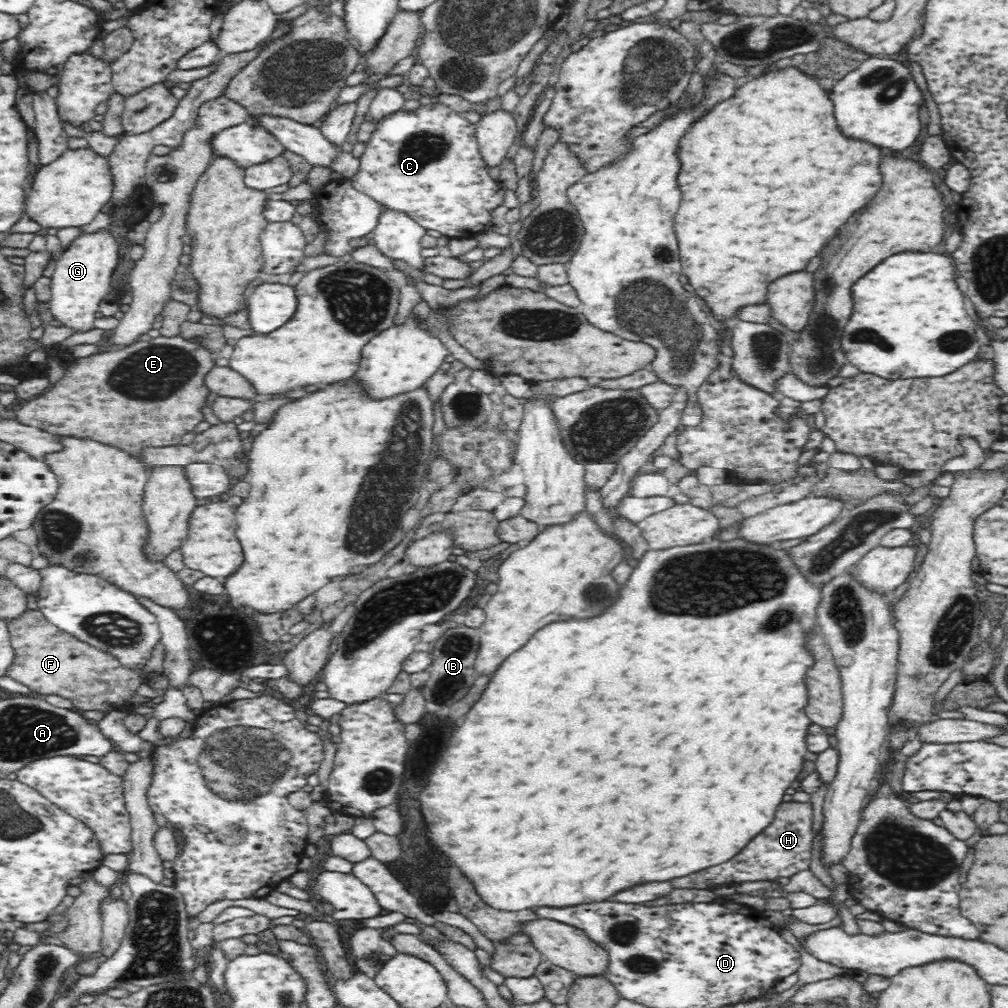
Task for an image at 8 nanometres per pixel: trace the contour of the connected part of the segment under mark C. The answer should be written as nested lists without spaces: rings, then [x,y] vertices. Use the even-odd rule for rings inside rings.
[[[442,103],[421,105],[414,111],[402,110],[386,116],[376,123],[376,129],[365,143],[358,172],[350,180],[351,184],[358,193],[374,199],[376,203],[408,213],[426,230],[438,230],[451,239],[476,237],[490,230],[493,215],[504,209],[506,194],[506,188],[488,173],[489,164],[478,148],[476,132],[475,125]]]

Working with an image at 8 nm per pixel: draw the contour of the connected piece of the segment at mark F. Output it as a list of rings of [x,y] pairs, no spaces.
[[[26,610],[18,620],[8,622],[8,630],[15,652],[15,660],[9,669],[9,676],[38,694],[68,699],[76,707],[73,710],[78,712],[96,710],[108,714],[112,711],[126,710],[126,704],[136,696],[138,688],[142,684],[149,683],[149,680],[144,680],[145,676],[142,676],[143,668],[128,668],[116,656],[98,650],[70,633],[60,631],[38,610]]]

